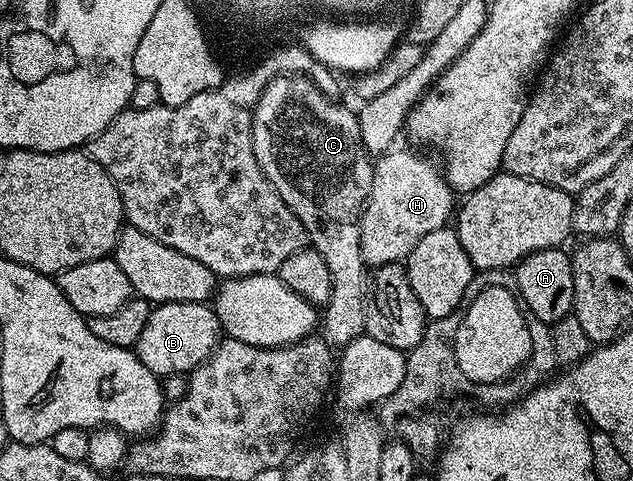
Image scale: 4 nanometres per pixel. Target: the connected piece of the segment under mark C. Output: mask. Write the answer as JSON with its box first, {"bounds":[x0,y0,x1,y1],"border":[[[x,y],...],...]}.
{"bounds":[251,75,373,349],"border":[[[278,75],[275,79],[270,79],[265,85],[265,89],[259,95],[259,100],[255,106],[255,112],[251,118],[251,136],[253,137],[253,157],[257,157],[257,165],[261,165],[261,173],[265,173],[265,177],[273,185],[273,189],[277,189],[277,193],[281,197],[281,201],[285,201],[285,205],[289,205],[289,209],[293,209],[293,213],[297,217],[297,221],[301,221],[301,225],[307,234],[307,243],[310,250],[321,253],[325,266],[329,268],[329,278],[333,281],[333,293],[329,293],[329,301],[326,307],[321,311],[321,335],[328,343],[336,348],[342,349],[347,343],[364,334],[367,325],[367,308],[369,306],[369,268],[366,261],[363,260],[361,253],[361,229],[359,228],[359,220],[363,218],[363,204],[367,201],[367,194],[371,191],[371,182],[373,181],[373,159],[368,155],[367,150],[363,148],[361,141],[361,129],[359,128],[359,117],[354,110],[351,111],[347,107],[342,107],[339,103],[334,103],[325,92],[322,91],[320,84],[314,79],[309,79],[305,75]]]}

